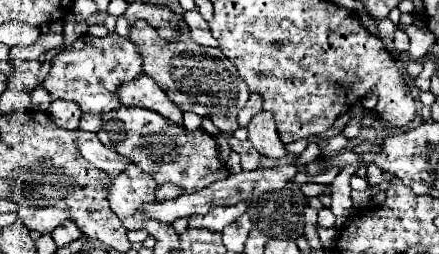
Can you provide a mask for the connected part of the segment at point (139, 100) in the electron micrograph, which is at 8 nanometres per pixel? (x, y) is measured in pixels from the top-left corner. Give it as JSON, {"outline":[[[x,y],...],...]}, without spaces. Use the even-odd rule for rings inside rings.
{"outline":[[[141,73],[133,81],[121,83],[121,87],[117,89],[117,97],[121,105],[147,107],[159,111],[163,117],[167,117],[173,123],[183,123],[181,109],[167,97],[167,93],[147,73]]]}

